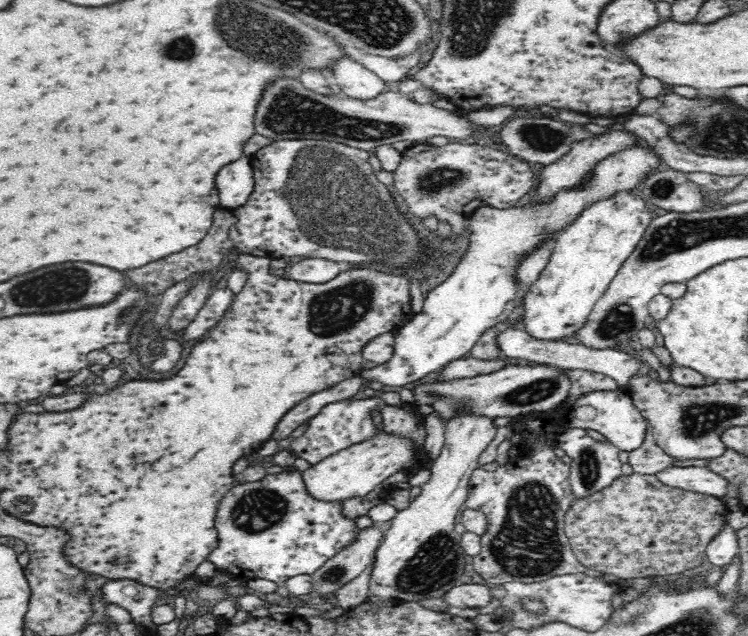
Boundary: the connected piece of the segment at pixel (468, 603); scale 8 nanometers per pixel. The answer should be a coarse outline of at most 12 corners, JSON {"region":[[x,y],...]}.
{"region":[[460,583],[442,598],[450,607],[487,607],[486,585]]}

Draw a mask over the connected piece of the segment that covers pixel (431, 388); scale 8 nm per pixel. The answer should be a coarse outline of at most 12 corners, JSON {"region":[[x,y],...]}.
{"region":[[550,365],[426,382],[415,405],[444,420],[555,408],[570,383]]}

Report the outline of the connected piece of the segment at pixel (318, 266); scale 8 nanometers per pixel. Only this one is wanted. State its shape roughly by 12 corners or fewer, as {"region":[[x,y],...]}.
{"region":[[306,258],[286,278],[324,284],[349,269],[348,263]]}

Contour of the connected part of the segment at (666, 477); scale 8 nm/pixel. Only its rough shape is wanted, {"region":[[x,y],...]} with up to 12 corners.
{"region":[[707,466],[658,472],[666,485],[720,498],[729,480]]}

